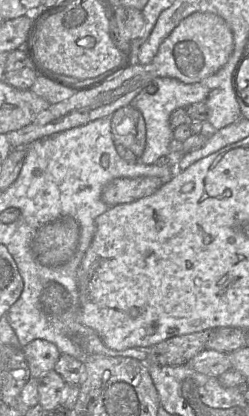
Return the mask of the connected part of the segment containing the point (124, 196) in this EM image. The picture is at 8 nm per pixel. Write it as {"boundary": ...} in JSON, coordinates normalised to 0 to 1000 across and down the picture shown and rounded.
{"boundary":[[[627,423],[466,428],[418,450],[406,478],[438,498],[534,486],[614,466],[683,433]]]}

